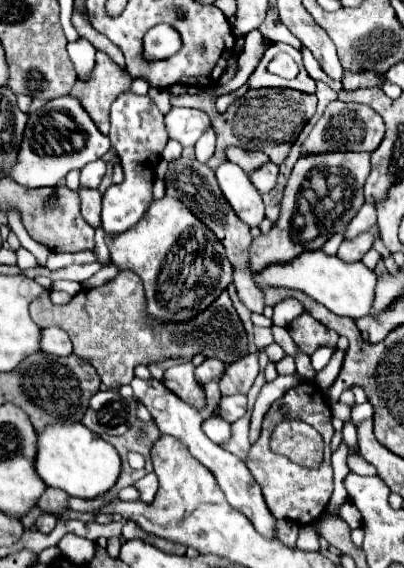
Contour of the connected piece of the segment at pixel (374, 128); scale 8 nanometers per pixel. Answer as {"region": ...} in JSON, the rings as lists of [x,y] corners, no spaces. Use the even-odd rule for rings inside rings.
{"region":[[[335,100],[325,108],[323,116],[303,142],[301,156],[329,154],[329,152],[373,152],[381,144],[383,136],[385,136],[385,122],[373,108],[357,102]]]}

